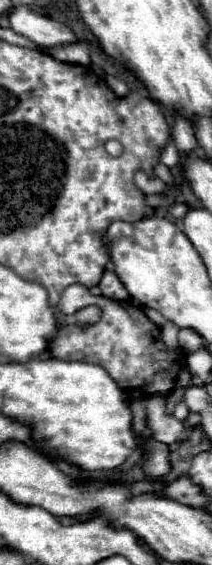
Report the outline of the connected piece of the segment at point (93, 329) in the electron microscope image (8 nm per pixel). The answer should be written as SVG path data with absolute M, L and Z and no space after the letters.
M83 284L69 286L59 302L59 308L69 314L69 308L83 308L83 306L101 306L103 314L101 320L95 324L69 324L61 326L57 338L51 342L49 350L53 358L59 360L81 360L89 364L99 364L109 372L109 376L123 388L123 390L143 390L143 394L169 394L175 386L177 372L181 368L181 358L185 356L181 350L169 354L163 348L161 328L155 326L139 306L133 306L129 300L111 300L105 296L89 294L89 288Z

